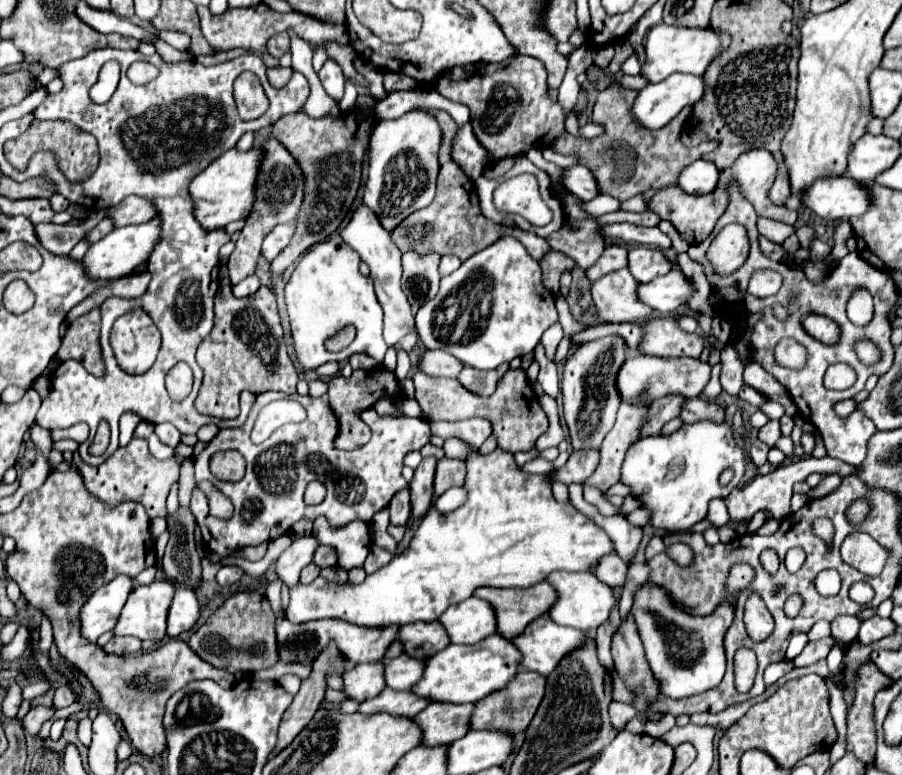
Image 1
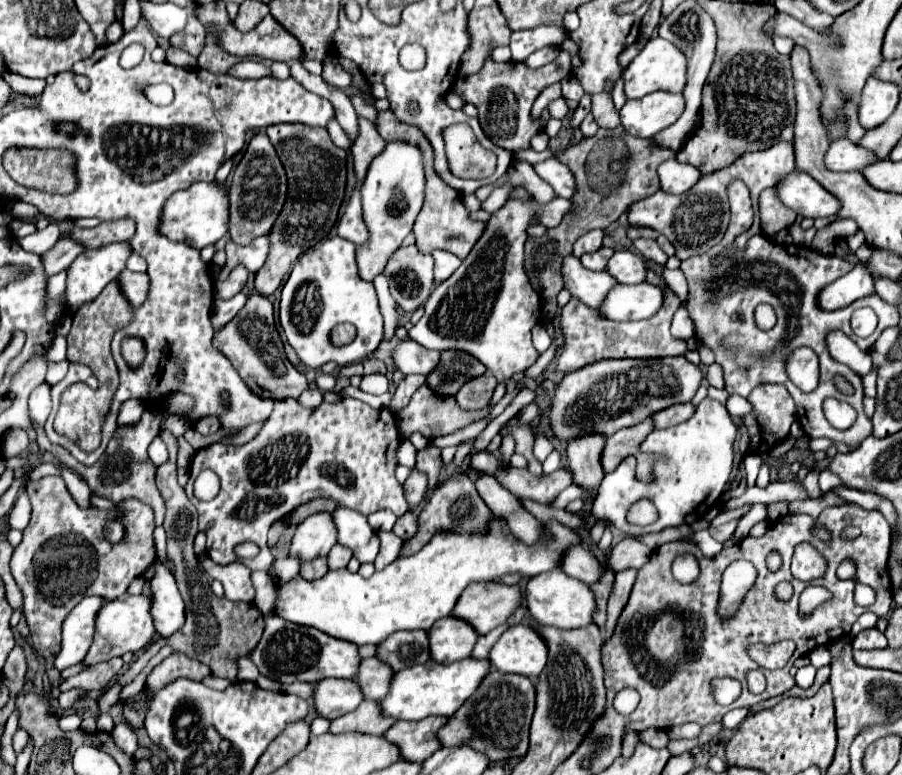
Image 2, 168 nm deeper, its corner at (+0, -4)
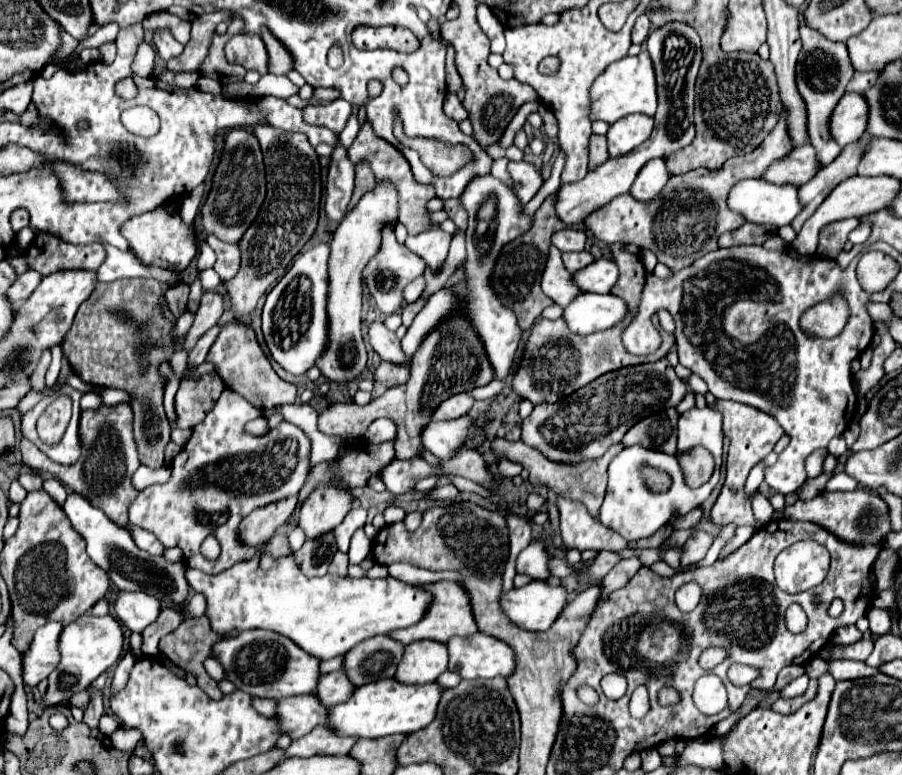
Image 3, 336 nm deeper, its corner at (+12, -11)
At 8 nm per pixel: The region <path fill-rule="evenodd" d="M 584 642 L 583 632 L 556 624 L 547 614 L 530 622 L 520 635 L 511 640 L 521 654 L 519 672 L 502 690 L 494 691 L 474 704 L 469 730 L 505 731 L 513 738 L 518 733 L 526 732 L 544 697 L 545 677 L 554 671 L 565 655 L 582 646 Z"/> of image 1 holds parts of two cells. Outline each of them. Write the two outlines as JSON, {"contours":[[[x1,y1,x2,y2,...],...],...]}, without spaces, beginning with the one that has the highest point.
{"contours":[[[547,614,534,619,520,635,511,640,521,654,521,660,518,662,519,670,535,672,544,678,554,671,565,655,582,646,584,642,585,634,583,632,556,624]],[[519,670,511,682,502,687,502,690,494,691,493,694,486,695,485,699,474,704,469,730,505,731,513,738,518,733,526,732,544,697,545,686,544,676]]]}

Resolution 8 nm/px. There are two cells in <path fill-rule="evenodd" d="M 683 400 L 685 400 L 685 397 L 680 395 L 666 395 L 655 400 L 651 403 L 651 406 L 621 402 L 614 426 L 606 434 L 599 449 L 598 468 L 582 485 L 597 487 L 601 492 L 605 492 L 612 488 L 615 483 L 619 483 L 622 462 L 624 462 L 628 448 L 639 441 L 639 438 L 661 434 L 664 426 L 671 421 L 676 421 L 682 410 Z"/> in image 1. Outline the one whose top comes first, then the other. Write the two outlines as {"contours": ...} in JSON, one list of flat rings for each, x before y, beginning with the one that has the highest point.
{"contours":[[[666,395,651,403,639,438,661,434,664,426,679,418,683,400,685,397,680,395]],[[621,402,614,426,606,434,599,449,598,468,582,485,597,487,605,492,619,483,626,451,639,441,648,409,649,405]]]}

